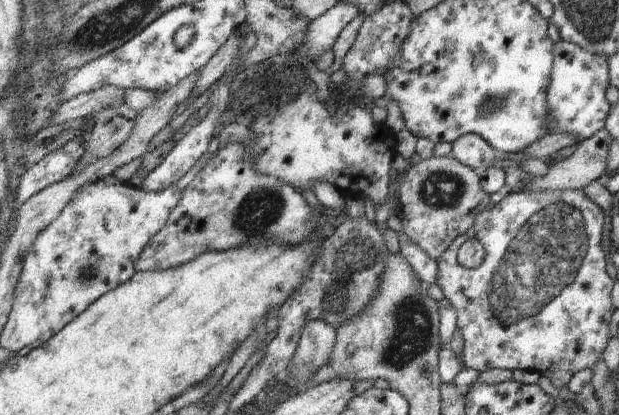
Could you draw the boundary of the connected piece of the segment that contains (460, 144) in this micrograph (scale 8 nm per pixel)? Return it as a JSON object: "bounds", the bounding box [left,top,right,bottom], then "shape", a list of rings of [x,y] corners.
{"bounds":[449,133,499,173],"shape":[[[467,133],[451,143],[449,155],[478,173],[496,163],[499,153],[477,134]]]}

